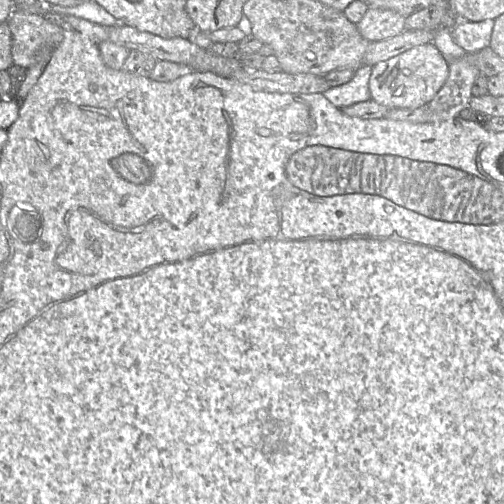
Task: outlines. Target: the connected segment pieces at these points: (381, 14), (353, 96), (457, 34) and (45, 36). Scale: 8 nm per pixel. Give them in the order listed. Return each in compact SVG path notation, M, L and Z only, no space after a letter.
M368 8L357 28L369 42L377 42L399 35L405 30L406 17L387 9Z
M362 65L347 83L329 88L323 95L337 108L345 108L371 99L369 79L373 66Z
M486 19L479 22L459 20L450 28L454 41L462 47L467 54L474 54L489 47L493 19Z
M15 8L7 20L12 34L13 64L28 69L44 49L51 52L62 42L66 31L42 15Z

